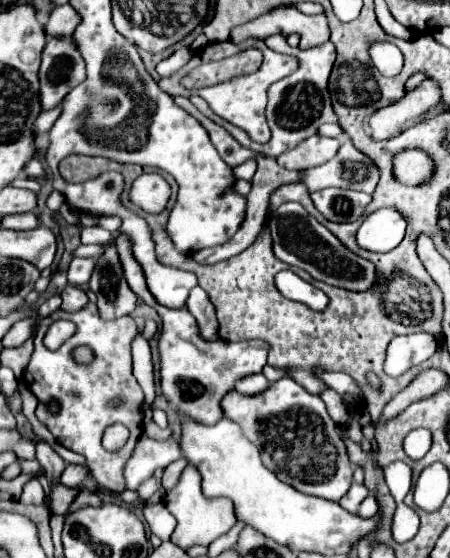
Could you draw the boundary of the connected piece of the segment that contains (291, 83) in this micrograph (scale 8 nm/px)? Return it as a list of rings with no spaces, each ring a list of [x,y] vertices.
[[[270,35],[268,39],[264,39],[264,43],[272,49],[272,51],[280,51],[284,55],[294,55],[298,59],[298,69],[272,83],[272,87],[268,87],[268,105],[266,105],[266,121],[268,121],[268,127],[272,131],[272,137],[268,143],[254,143],[248,139],[248,135],[244,135],[242,129],[234,127],[234,125],[228,125],[228,121],[224,121],[222,117],[218,117],[210,107],[208,103],[202,99],[202,97],[190,97],[190,101],[208,117],[212,119],[214,123],[218,123],[220,127],[224,127],[242,147],[246,149],[252,149],[260,155],[266,155],[266,157],[278,157],[282,155],[284,151],[296,147],[302,139],[310,137],[316,133],[318,125],[322,123],[336,123],[336,115],[332,111],[332,103],[330,103],[330,93],[328,93],[328,75],[330,75],[330,69],[334,65],[334,59],[336,59],[336,49],[330,41],[326,41],[324,45],[318,45],[318,47],[312,47],[312,49],[300,49],[300,47],[290,47],[286,43],[286,37],[284,35]]]

